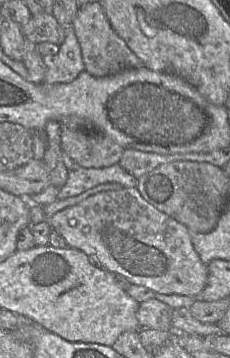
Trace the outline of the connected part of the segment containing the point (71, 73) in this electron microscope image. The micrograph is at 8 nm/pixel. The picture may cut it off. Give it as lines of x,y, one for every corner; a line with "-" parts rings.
73,26
64,28
66,37
59,46
59,52
52,56
43,56
46,74
43,83
70,83
85,70
81,47

